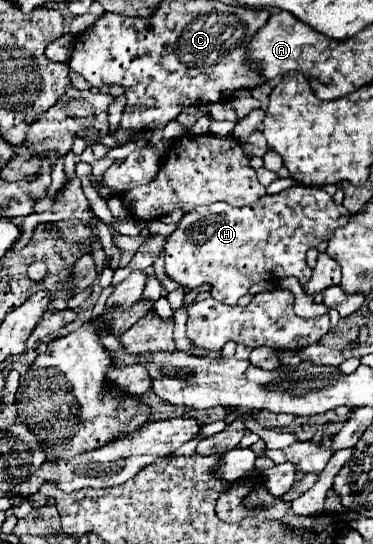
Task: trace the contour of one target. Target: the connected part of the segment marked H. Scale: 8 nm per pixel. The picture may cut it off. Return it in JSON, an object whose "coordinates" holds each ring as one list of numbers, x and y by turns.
{"coordinates":[[292,186,278,194,266,194,254,204,248,206,230,206,224,202,216,202,210,206,198,206,196,210,182,216,178,228,166,240,166,264,164,272,168,278,178,282,180,286,194,290,202,284,210,284,210,294,214,300,222,304,236,304,240,296,248,292,248,288,262,280,272,278,286,278,296,276,300,284,310,278,312,270,306,264,306,252,316,248,320,242,332,238,334,230,344,226,350,220,350,212,336,204,322,188,308,188,308,186]]}

